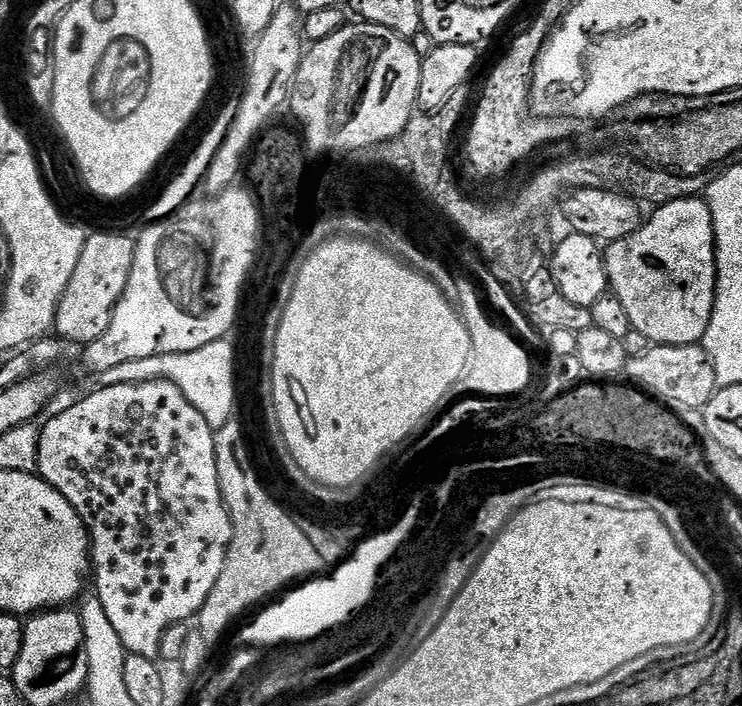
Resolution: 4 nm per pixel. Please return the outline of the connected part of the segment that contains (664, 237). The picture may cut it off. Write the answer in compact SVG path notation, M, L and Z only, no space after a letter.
M700 196L661 204L640 229L603 249L610 291L630 314L633 329L657 344L699 344L716 301L716 239L707 199Z

